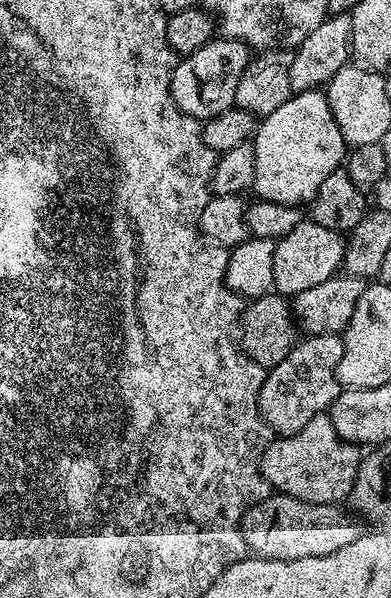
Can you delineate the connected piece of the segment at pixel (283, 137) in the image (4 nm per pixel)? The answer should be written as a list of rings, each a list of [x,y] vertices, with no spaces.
[[[321,89],[302,91],[294,94],[275,113],[264,116],[257,124],[257,130],[251,140],[255,157],[255,177],[252,190],[258,191],[260,198],[267,203],[308,204],[319,193],[319,185],[331,177],[333,171],[342,166],[347,154],[347,144],[341,126],[333,120],[326,92]]]

